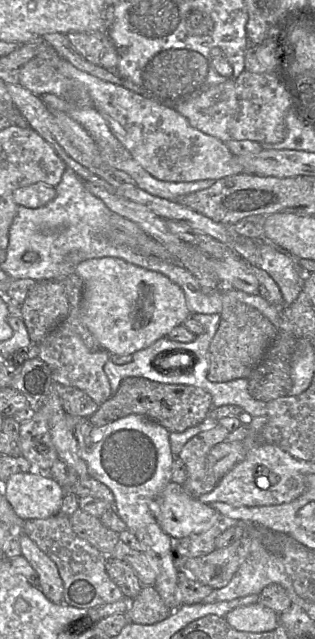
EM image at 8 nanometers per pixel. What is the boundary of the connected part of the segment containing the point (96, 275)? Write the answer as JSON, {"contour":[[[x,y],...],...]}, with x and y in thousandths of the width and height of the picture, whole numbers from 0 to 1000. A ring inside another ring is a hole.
{"contour":[[[378,404],[270,407],[238,421],[267,443],[254,501],[321,546],[346,554],[422,556],[508,529],[610,493],[581,454],[537,435]]]}

